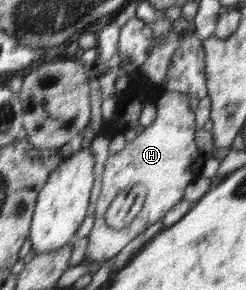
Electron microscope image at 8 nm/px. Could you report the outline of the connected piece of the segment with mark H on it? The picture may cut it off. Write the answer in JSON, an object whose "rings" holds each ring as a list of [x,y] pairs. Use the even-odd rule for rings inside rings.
{"rings":[[[167,92],[161,94],[154,105],[156,106],[154,122],[136,135],[135,139],[126,144],[121,151],[109,154],[105,161],[101,175],[103,185],[101,185],[101,195],[97,199],[93,229],[88,235],[85,261],[103,264],[111,260],[131,243],[134,237],[157,221],[163,220],[174,205],[184,199],[186,187],[200,176],[200,164],[204,155],[196,146],[194,136],[196,117],[189,107],[189,98],[182,93]],[[138,184],[147,186],[143,209],[137,213],[137,217],[131,221],[129,227],[123,229],[107,227],[105,213],[109,204],[122,190]]]}

